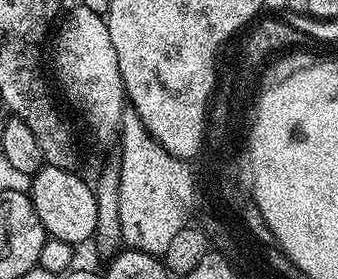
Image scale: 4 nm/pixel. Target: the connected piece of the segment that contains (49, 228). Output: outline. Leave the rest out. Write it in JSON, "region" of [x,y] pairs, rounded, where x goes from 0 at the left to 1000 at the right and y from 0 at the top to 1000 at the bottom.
{"region":[[[130,591],[107,624],[92,627],[89,706],[112,789],[124,789],[130,835],[145,853],[195,860],[228,875],[275,849],[290,803],[290,731],[266,652],[234,638],[213,609],[169,595]]]}

